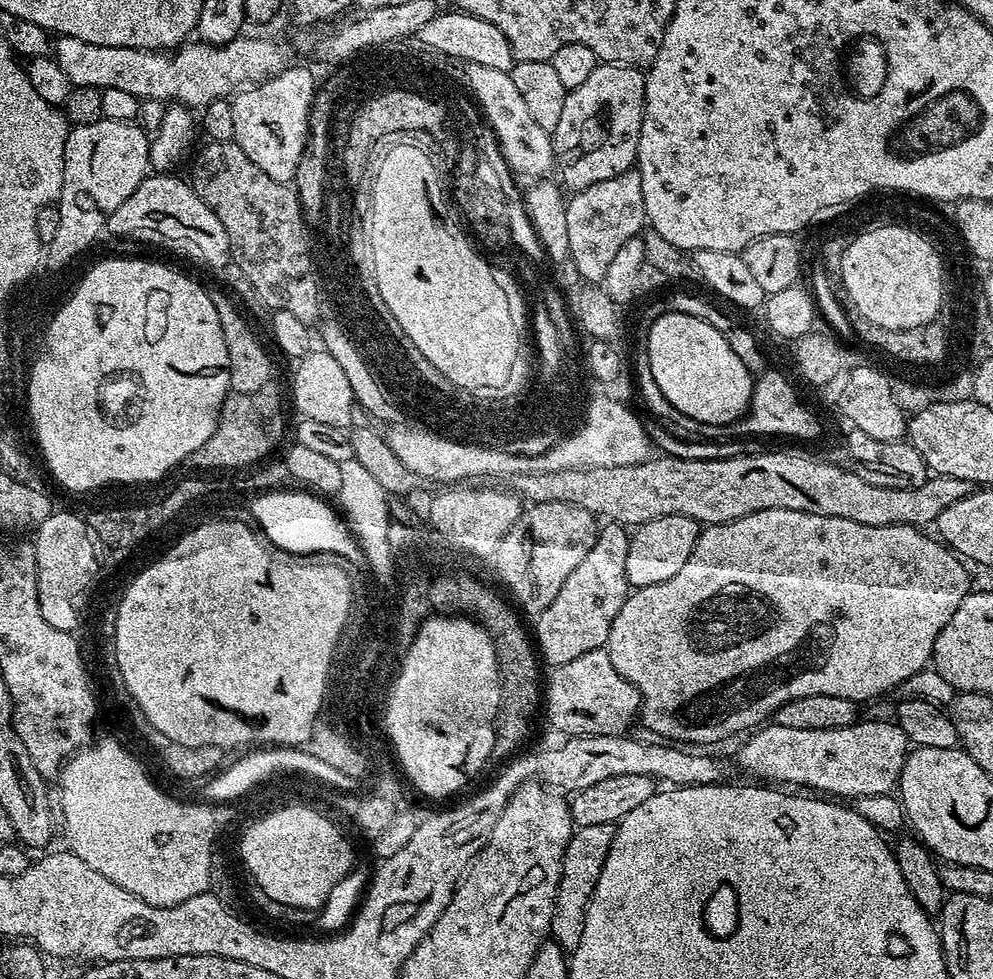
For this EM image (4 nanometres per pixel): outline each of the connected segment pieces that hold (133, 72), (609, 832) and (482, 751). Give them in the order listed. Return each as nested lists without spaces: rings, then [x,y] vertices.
[[[248,34],[241,35],[239,38],[231,40],[229,44],[205,44],[203,42],[185,42],[175,50],[153,50],[151,48],[127,48],[126,46],[94,46],[90,42],[82,42],[82,38],[70,38],[69,36],[57,35],[54,40],[54,59],[58,62],[58,66],[62,66],[66,78],[70,78],[70,82],[77,88],[98,88],[110,90],[126,90],[130,94],[134,94],[141,101],[147,100],[168,100],[164,102],[175,102],[184,105],[189,110],[203,109],[204,105],[214,102],[215,100],[225,99],[226,94],[235,93],[237,90],[243,89],[245,86],[259,84],[262,80],[268,80],[272,76],[276,76],[279,72],[283,72],[286,67],[284,61],[284,52],[278,45],[270,40],[251,40]]]
[[[616,824],[602,826],[586,826],[573,831],[570,842],[562,858],[560,881],[556,887],[556,905],[552,911],[552,927],[550,936],[555,943],[570,954],[582,942],[582,930],[586,926],[586,910],[590,906],[590,898],[598,886],[598,878],[602,874],[602,866],[606,856],[610,854],[610,846],[616,837]]]
[[[436,614],[425,620],[417,632],[411,645],[406,648],[403,658],[399,661],[394,694],[390,697],[389,722],[390,747],[394,756],[402,758],[406,766],[403,775],[412,779],[412,784],[424,796],[448,796],[456,792],[492,755],[492,747],[496,741],[497,717],[502,711],[502,677],[500,675],[500,658],[496,655],[496,642],[484,629],[483,624],[472,618],[457,618],[452,614]]]

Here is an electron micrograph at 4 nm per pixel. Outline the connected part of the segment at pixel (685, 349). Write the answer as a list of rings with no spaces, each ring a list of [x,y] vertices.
[[[662,314],[650,325],[648,354],[650,374],[654,374],[660,395],[697,424],[730,426],[747,413],[752,402],[753,373],[710,322],[690,314]]]

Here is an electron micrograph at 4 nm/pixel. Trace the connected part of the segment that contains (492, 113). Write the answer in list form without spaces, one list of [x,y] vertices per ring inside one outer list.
[[[477,64],[467,65],[466,73],[467,85],[471,91],[471,95],[474,97],[482,113],[483,119],[496,136],[500,154],[504,156],[504,160],[508,163],[508,167],[511,168],[511,171],[516,174],[521,172],[524,176],[532,176],[528,178],[547,177],[549,175],[548,171],[553,171],[554,168],[552,137],[546,130],[542,130],[542,126],[538,126],[538,122],[534,122],[530,110],[526,107],[526,101],[523,100],[522,94],[518,94],[518,89],[514,86],[511,75],[502,70],[490,70]]]

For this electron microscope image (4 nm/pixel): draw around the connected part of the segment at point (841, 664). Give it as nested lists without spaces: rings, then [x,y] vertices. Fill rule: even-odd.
[[[758,510],[746,518],[738,518],[729,524],[713,524],[705,527],[690,558],[682,565],[682,570],[666,582],[654,586],[629,591],[614,626],[610,628],[606,651],[614,670],[622,674],[626,682],[633,684],[640,692],[639,719],[653,732],[653,737],[668,742],[683,742],[688,746],[708,746],[716,744],[727,736],[747,733],[763,725],[776,712],[798,698],[810,698],[810,694],[834,694],[838,698],[850,698],[857,702],[872,700],[883,692],[899,689],[906,678],[923,672],[929,667],[938,634],[942,626],[954,618],[954,610],[962,606],[962,598],[970,591],[965,561],[939,539],[927,536],[927,531],[910,524],[891,524],[888,528],[875,528],[846,518],[819,516],[798,510]]]

